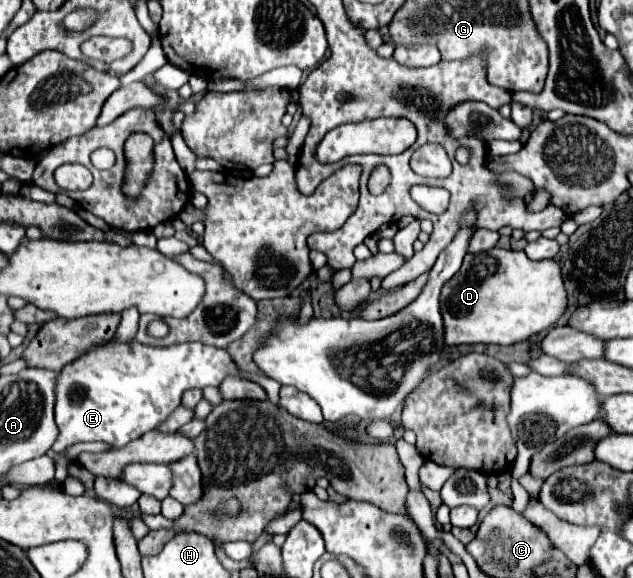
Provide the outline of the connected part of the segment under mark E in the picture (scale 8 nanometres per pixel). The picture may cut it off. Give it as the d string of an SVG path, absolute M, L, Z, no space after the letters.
M113 339L103 341L85 353L85 357L59 371L55 385L55 423L59 437L51 449L61 453L65 447L83 441L107 441L113 447L123 447L163 423L179 407L183 391L219 387L231 375L261 385L269 399L277 403L279 383L257 373L241 371L225 349L203 343L149 347L137 341L129 341L129 345L113 345Z

